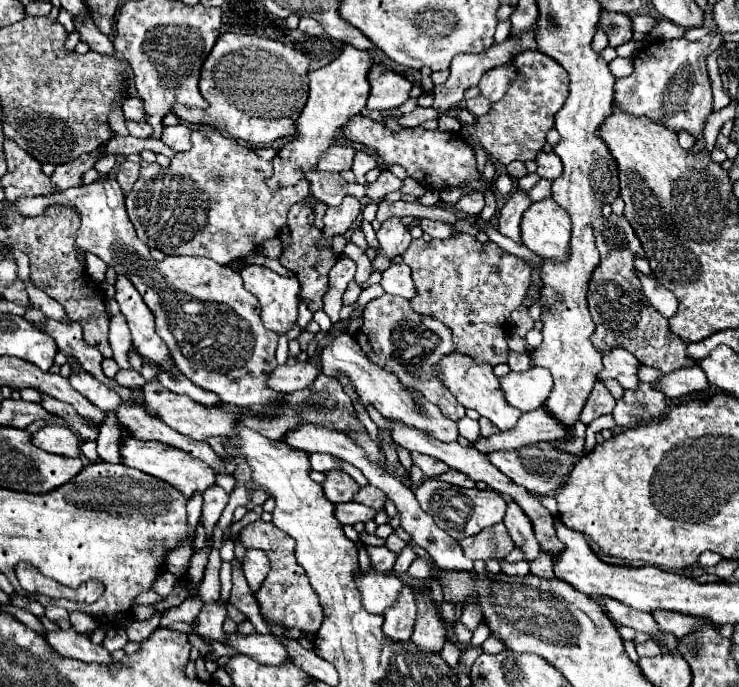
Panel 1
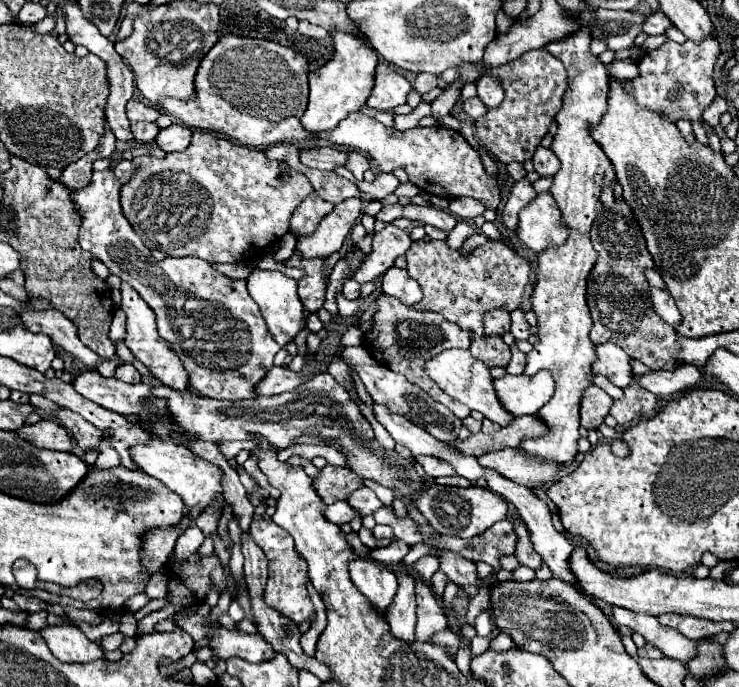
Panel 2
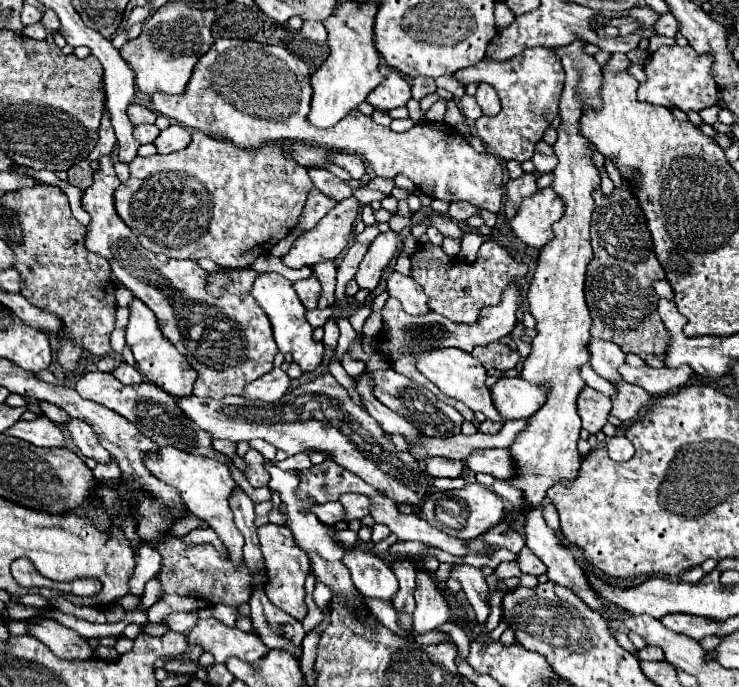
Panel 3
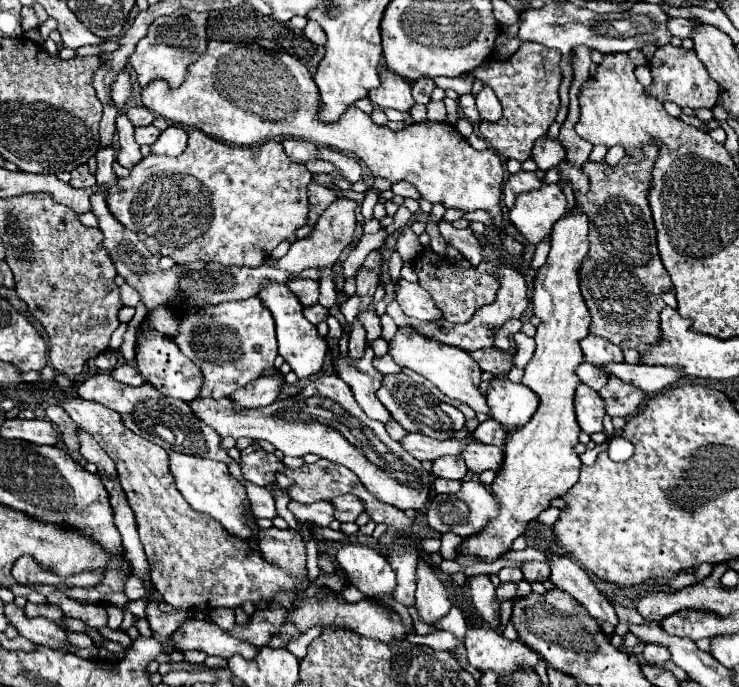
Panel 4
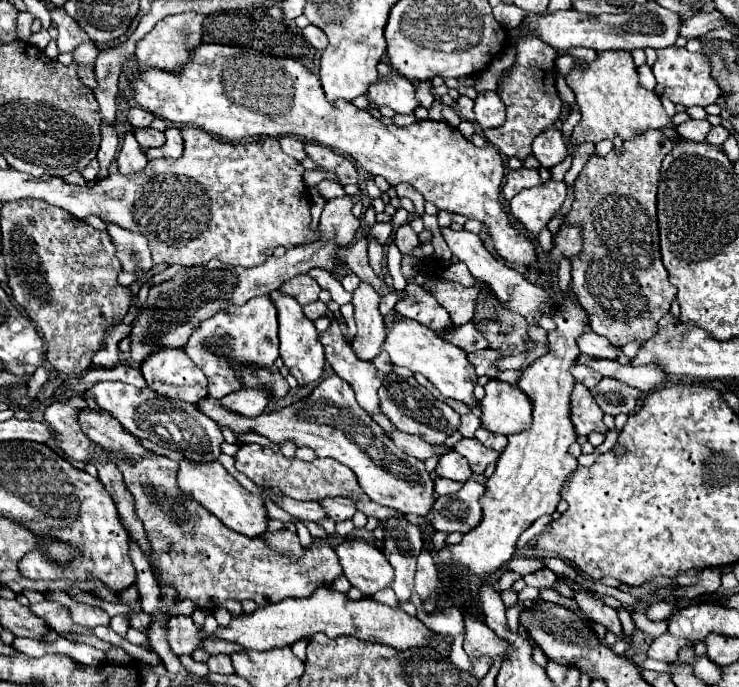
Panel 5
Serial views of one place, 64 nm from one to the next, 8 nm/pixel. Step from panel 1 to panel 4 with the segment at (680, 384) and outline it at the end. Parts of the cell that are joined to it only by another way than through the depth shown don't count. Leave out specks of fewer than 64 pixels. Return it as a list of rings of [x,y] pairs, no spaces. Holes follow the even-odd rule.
[[[608,362],[602,368],[606,374],[612,374],[620,378],[622,382],[628,382],[646,394],[664,392],[672,386],[676,386],[682,378],[680,370],[672,370],[668,366],[648,366],[648,364],[626,364],[626,362]]]

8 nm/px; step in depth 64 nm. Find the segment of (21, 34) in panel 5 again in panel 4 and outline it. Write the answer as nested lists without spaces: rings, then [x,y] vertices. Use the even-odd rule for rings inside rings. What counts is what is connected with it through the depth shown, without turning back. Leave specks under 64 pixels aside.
[[[22,8],[22,18],[20,18],[20,26],[22,26],[22,30],[24,32],[28,32],[28,30],[32,30],[32,28],[36,28],[38,26],[38,16],[36,16],[36,12],[32,10],[32,8]]]

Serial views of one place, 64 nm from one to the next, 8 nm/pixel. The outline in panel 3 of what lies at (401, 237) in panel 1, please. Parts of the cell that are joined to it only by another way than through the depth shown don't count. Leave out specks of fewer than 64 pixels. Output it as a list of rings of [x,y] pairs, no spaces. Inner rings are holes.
[[[392,230],[386,234],[378,234],[378,238],[372,242],[368,254],[364,256],[364,260],[360,262],[360,268],[356,272],[354,280],[358,282],[358,286],[374,292],[384,268],[390,264],[390,260],[400,250],[400,246],[402,246],[400,234],[396,234]]]

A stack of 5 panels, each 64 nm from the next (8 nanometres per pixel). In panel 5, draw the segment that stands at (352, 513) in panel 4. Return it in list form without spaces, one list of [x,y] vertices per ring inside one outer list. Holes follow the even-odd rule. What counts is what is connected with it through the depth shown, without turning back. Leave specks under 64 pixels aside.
[[[322,498],[322,500],[318,500],[318,504],[324,508],[326,516],[334,522],[348,520],[356,512],[356,506],[352,502],[348,502],[346,498]]]

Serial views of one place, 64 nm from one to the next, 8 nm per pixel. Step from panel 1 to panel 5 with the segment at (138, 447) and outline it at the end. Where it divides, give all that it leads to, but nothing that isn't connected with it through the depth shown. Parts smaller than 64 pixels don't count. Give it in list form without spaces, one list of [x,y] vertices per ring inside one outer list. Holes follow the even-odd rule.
[[[190,460],[180,462],[178,486],[186,494],[196,498],[196,502],[200,502],[204,508],[208,508],[214,516],[218,516],[224,522],[224,526],[228,526],[230,530],[236,530],[244,536],[262,536],[268,528],[270,518],[268,518],[264,500],[260,496],[248,492],[238,480],[234,480],[220,462],[208,462],[208,464],[190,462]]]

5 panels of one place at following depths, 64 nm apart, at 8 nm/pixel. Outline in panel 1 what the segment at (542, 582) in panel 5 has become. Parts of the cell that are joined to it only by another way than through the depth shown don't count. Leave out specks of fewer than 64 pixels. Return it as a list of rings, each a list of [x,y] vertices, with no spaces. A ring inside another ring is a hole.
[[[508,502],[504,524],[508,526],[508,532],[510,532],[512,540],[514,540],[514,544],[524,552],[524,560],[534,562],[540,556],[540,546],[536,544],[532,524],[522,514],[520,506],[516,506],[516,502]]]

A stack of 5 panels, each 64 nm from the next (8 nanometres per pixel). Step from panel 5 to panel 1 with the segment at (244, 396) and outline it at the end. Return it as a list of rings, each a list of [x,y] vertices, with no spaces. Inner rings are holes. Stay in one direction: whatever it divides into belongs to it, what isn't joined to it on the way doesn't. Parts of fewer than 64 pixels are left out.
[[[294,362],[290,366],[288,364],[276,366],[268,376],[266,386],[274,392],[290,394],[294,390],[302,390],[302,386],[308,386],[308,382],[314,382],[316,376],[318,376],[318,370],[310,362],[304,362],[304,364]]]

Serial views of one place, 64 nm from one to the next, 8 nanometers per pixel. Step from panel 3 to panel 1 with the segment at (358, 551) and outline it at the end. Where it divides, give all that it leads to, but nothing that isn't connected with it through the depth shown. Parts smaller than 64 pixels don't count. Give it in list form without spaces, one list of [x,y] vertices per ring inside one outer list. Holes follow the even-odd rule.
[[[356,570],[356,586],[362,594],[362,604],[372,614],[382,614],[388,606],[396,604],[398,592],[402,590],[404,582],[392,572],[376,572]]]

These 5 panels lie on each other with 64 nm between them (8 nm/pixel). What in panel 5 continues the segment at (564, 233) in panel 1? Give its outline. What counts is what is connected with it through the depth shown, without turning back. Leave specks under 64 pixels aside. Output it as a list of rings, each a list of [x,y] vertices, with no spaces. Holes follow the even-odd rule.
[[[548,180],[536,188],[524,188],[510,200],[510,212],[530,230],[532,236],[538,236],[550,218],[562,208],[566,198],[566,184]]]

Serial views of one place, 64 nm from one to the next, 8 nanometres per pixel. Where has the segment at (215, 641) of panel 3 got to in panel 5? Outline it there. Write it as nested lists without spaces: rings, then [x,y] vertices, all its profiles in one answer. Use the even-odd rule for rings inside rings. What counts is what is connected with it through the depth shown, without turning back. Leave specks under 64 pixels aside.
[[[172,616],[168,622],[166,622],[166,640],[168,640],[168,646],[170,650],[176,654],[176,656],[184,656],[184,654],[190,654],[198,648],[200,644],[200,628],[196,628],[196,624],[192,622],[190,616]],[[208,636],[206,640],[202,640],[202,646],[210,652],[210,654],[232,654],[232,652],[242,652],[242,646],[236,646],[234,642],[212,642],[212,636]]]

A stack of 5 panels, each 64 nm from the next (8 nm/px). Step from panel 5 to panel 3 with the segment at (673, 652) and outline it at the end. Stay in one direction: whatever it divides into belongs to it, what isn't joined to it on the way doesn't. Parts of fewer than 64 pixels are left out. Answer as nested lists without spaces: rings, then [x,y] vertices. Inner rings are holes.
[[[646,646],[638,652],[638,658],[650,660],[650,662],[660,662],[660,660],[664,660],[664,650],[658,648],[658,646]]]

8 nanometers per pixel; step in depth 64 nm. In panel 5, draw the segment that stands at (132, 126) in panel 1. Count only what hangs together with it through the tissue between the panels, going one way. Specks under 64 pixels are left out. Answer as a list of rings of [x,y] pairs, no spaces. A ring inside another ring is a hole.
[[[140,128],[136,130],[136,140],[142,148],[156,148],[164,144],[164,132],[158,132],[152,128]]]

